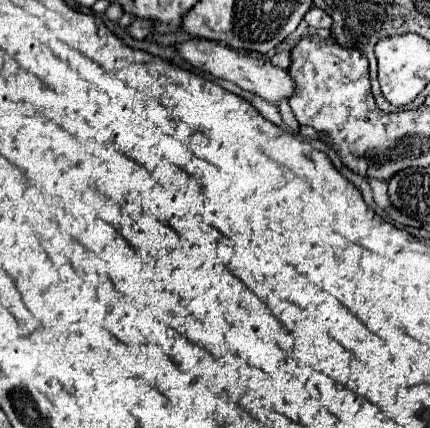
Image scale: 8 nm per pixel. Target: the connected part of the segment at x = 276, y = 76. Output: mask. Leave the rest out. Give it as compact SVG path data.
M187 40L187 42L177 44L175 48L195 68L205 70L205 72L209 72L215 78L229 80L229 82L237 84L239 88L249 90L249 92L261 96L263 100L267 100L271 104L279 104L281 100L287 100L293 94L293 90L297 92L297 86L293 84L293 78L287 74L285 68L275 66L269 60L237 52L237 50L229 48L227 44L219 44L219 42L213 42L213 40Z

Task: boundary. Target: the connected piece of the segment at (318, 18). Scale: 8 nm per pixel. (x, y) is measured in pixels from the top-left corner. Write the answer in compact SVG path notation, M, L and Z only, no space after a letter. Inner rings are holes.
M313 6L307 14L305 14L305 22L313 28L331 28L331 16L321 12L317 6Z

